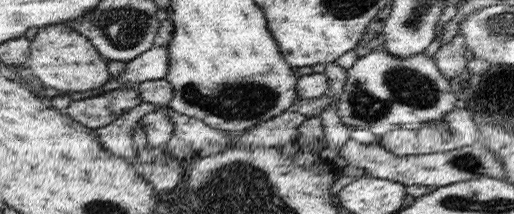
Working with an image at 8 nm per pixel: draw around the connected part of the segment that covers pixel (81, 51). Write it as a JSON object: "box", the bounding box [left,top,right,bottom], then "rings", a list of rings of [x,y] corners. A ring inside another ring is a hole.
{"box":[28,24,110,92],"rings":[[[52,24],[48,28],[42,28],[32,44],[30,44],[30,62],[28,66],[34,70],[38,80],[46,86],[52,86],[56,90],[68,92],[84,92],[100,88],[110,80],[106,60],[96,52],[96,48],[86,40],[86,36],[78,34],[76,30],[64,26],[64,24]]]}

